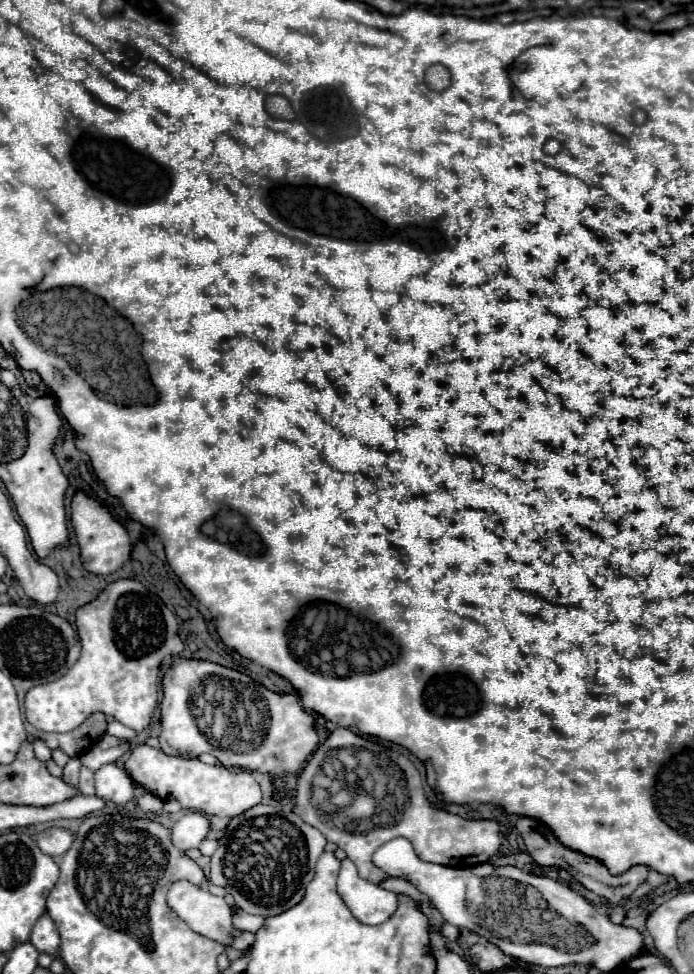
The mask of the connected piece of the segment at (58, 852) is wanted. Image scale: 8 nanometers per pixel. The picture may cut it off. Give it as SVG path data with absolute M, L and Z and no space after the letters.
M50 828L36 836L38 848L52 858L60 858L72 846L72 840L74 836L64 828Z

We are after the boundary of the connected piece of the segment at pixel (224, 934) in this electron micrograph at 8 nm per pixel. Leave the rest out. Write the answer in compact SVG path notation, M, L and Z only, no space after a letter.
M178 880L178 882L174 882L174 884L170 886L168 896L166 896L166 902L168 902L168 906L170 906L194 932L198 932L198 934L202 934L202 936L206 936L206 938L212 938L212 940L216 940L216 942L222 942L222 944L226 944L226 946L232 944L234 938L230 936L230 932L234 930L234 926L232 926L232 922L230 922L230 920L232 920L232 916L230 916L230 906L226 904L224 898L210 894L206 888L196 886L196 884L192 884L192 882L188 882L188 880Z

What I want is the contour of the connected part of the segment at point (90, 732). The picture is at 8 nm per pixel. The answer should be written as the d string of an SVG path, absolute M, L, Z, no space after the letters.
M94 712L90 718L84 720L84 724L80 724L76 730L66 732L66 734L48 734L48 732L42 732L42 730L34 728L32 724L28 724L26 720L24 720L24 726L26 726L26 730L32 736L44 740L44 744L50 750L58 748L58 750L66 752L68 756L80 756L92 744L96 744L98 738L106 732L106 716L102 712Z

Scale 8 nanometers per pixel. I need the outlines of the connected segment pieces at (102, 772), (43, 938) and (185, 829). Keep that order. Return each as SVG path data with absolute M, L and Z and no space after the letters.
M106 764L96 770L96 796L114 804L132 802L134 788L126 770L118 764Z
M42 914L38 918L38 922L32 928L32 936L30 942L38 948L38 952L46 952L50 956L54 956L58 952L60 946L60 934L56 930L56 924L52 922L52 918L48 914Z
M188 812L172 826L172 842L178 850L198 848L208 832L210 824L206 816L200 812Z

